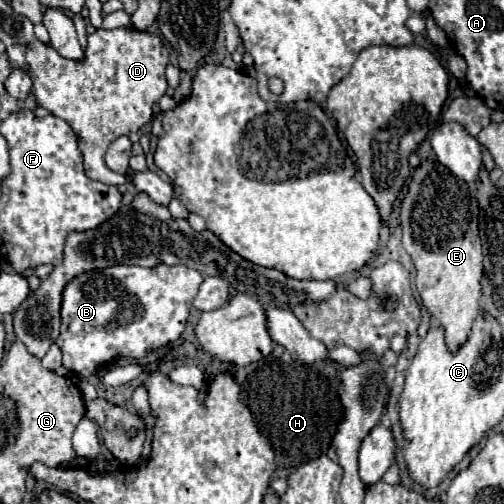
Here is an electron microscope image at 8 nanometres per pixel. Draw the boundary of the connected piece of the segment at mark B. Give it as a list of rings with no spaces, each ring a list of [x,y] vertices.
[[[116,264],[72,278],[62,292],[62,326],[56,338],[64,356],[62,364],[78,376],[90,376],[100,364],[116,356],[140,360],[148,352],[178,340],[202,280],[202,272],[166,264],[156,268]]]

